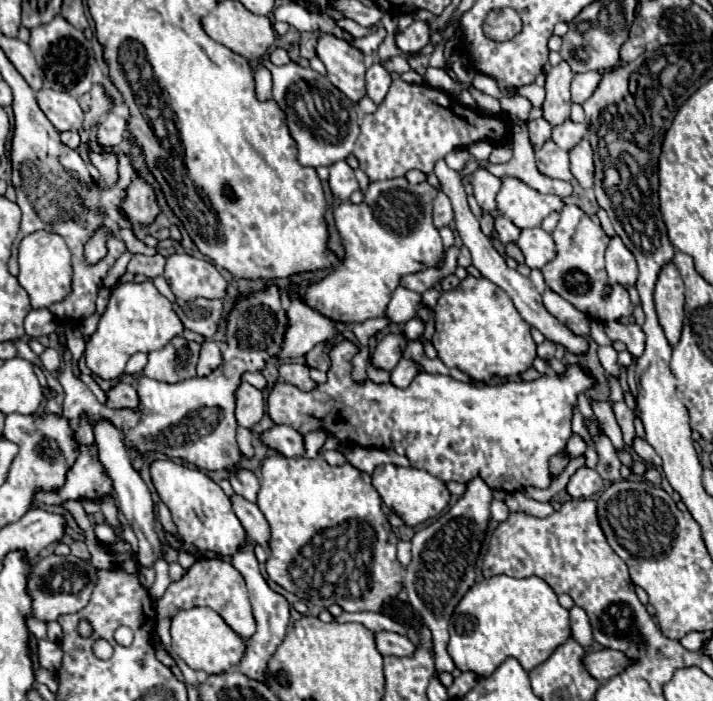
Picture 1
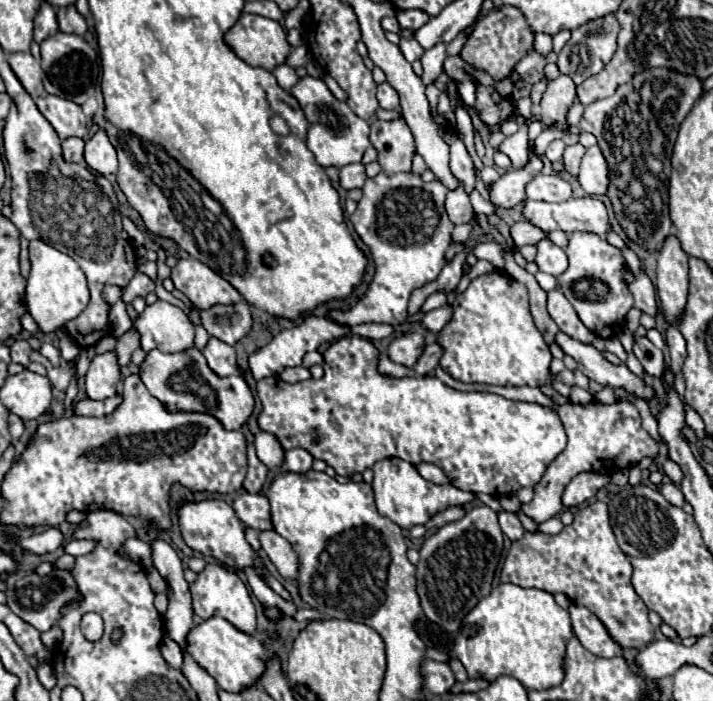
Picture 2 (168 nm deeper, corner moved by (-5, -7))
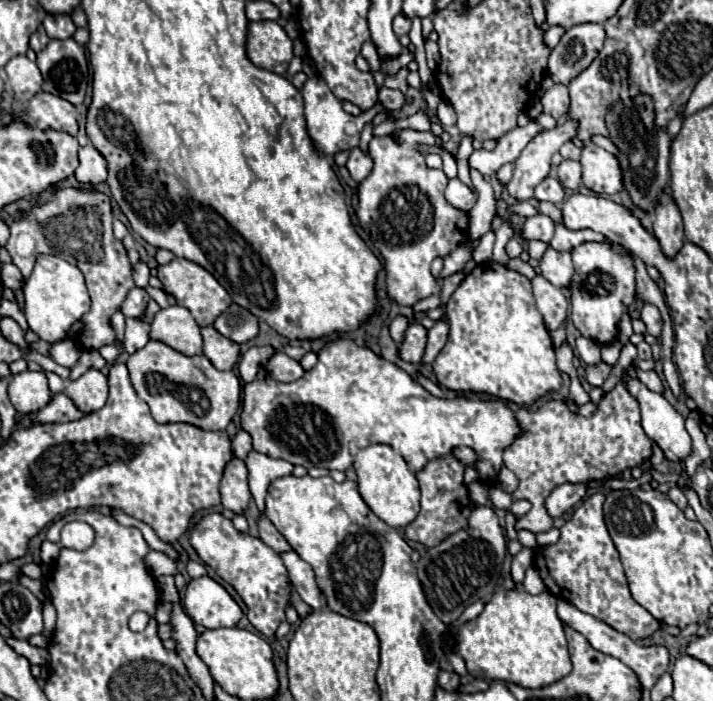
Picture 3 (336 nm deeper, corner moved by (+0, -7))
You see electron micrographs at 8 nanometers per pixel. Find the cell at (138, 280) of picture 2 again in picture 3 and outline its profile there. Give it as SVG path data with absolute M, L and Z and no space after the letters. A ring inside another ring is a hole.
M134 287L128 291L120 311L124 313L124 317L140 317L144 313L148 301L150 301L150 295L142 287Z

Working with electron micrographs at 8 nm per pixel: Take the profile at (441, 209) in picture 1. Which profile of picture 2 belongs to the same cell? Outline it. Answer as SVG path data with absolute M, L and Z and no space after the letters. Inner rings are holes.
M459 183L459 187L455 191L449 191L447 193L447 201L445 201L445 209L449 213L449 219L455 223L455 225L461 225L461 223L469 223L473 219L473 207L471 207L471 201L469 201L469 195L467 191L463 189L463 183Z

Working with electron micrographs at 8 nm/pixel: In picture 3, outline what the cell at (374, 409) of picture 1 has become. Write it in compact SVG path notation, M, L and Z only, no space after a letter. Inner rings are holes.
M340 337L326 343L318 353L314 369L306 371L298 381L280 383L262 369L252 383L244 385L244 401L240 415L242 429L252 435L254 451L274 459L286 459L294 465L322 467L346 473L354 465L358 449L372 443L390 445L408 463L412 473L420 473L432 459L448 457L456 447L470 447L478 455L472 467L478 471L480 481L488 487L498 485L500 469L504 467L502 455L520 435L522 427L512 409L500 399L470 399L470 397L434 397L404 369L382 359L368 347L358 347L352 339Z

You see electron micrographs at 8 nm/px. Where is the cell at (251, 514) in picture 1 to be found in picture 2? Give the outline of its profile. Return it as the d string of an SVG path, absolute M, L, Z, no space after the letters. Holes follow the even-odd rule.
M261 531L259 539L261 539L261 547L269 555L269 559L275 563L279 573L287 581L295 583L299 575L299 557L295 555L293 547L275 531Z

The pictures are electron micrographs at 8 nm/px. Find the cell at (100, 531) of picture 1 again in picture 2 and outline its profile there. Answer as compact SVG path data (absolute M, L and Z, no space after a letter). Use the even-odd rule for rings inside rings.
M69 541L69 543L65 543L63 545L63 551L65 553L69 553L69 555L73 555L73 557L79 557L79 555L87 555L87 553L91 553L95 549L95 543L93 541Z

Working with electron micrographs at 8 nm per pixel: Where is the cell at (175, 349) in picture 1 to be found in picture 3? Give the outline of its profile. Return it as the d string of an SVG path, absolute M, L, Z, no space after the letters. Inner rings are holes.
M148 341L148 345L142 351L136 351L130 359L128 359L128 371L130 371L130 379L132 385L136 389L136 393L148 403L152 417L158 423L192 423L196 427L202 427L206 431L220 431L226 429L228 423L232 421L232 417L236 415L238 407L240 407L240 381L234 375L233 371L218 371L216 367L212 367L212 363L204 357L204 355L182 355L170 347L166 347L164 343L158 341Z

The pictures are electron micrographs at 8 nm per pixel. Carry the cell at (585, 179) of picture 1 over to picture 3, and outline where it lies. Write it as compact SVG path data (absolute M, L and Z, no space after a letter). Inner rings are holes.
M586 143L582 149L582 183L598 195L614 195L622 189L622 171L612 153Z

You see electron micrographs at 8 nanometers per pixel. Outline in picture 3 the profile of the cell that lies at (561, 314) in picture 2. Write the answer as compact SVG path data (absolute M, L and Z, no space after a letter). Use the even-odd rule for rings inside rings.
M536 275L532 281L536 307L544 317L548 331L556 331L560 325L568 323L568 297L548 283L542 275Z

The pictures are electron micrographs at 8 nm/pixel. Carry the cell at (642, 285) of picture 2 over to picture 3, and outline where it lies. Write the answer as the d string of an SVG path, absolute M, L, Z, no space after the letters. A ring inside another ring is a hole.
M644 303L642 307L642 317L640 317L648 329L650 335L654 337L660 337L660 331L662 331L662 317L660 317L660 311L656 305L652 303Z

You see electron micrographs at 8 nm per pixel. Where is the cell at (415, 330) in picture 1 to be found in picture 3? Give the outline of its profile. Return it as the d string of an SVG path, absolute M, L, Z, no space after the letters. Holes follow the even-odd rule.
M456 273L456 275L452 275L450 279L444 279L444 283L442 283L442 293L440 293L440 305L442 305L442 307L446 307L450 295L452 295L454 289L462 283L462 279L464 279L464 273Z

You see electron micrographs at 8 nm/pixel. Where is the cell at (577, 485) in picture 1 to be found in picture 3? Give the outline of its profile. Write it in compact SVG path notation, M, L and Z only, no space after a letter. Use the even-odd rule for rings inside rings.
M564 483L558 485L550 497L546 499L546 509L552 517L560 517L576 503L580 503L588 495L588 483Z

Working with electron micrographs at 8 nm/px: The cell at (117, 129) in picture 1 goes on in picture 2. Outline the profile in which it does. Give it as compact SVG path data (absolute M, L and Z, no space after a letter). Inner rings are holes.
M99 129L87 143L85 143L85 161L91 171L99 175L117 173L117 153L115 147L109 143L103 129Z

